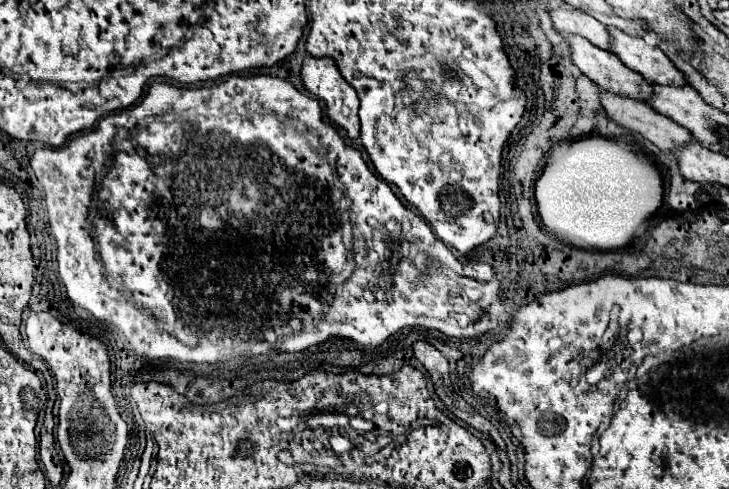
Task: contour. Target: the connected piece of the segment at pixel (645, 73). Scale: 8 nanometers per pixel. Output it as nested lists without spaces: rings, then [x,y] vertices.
[[[607,26],[611,52],[631,70],[639,72],[647,82],[655,84],[685,84],[683,74],[673,66],[673,62],[657,48],[649,46],[643,38],[631,36],[619,28]]]

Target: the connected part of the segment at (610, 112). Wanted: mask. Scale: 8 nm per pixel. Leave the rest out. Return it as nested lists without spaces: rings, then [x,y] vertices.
[[[603,90],[599,100],[601,100],[607,116],[615,124],[641,134],[651,144],[655,144],[659,150],[669,152],[693,138],[689,130],[681,128],[667,116],[655,112],[647,102],[623,98],[619,94],[611,94],[609,90]]]

